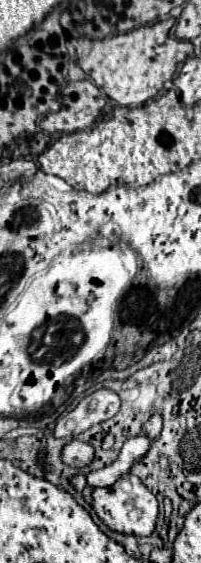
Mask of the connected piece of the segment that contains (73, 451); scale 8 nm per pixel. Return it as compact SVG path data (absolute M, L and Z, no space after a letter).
M74 438L72 442L68 442L64 446L62 460L64 460L64 464L68 464L72 468L84 468L94 460L94 446Z

